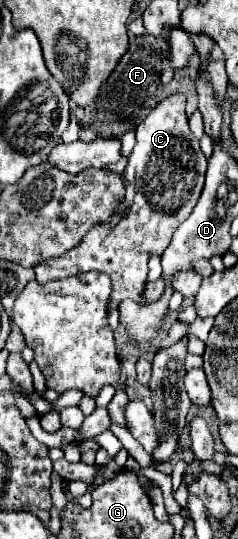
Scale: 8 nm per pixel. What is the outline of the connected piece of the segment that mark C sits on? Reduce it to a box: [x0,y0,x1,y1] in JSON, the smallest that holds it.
[36,93,206,313]

